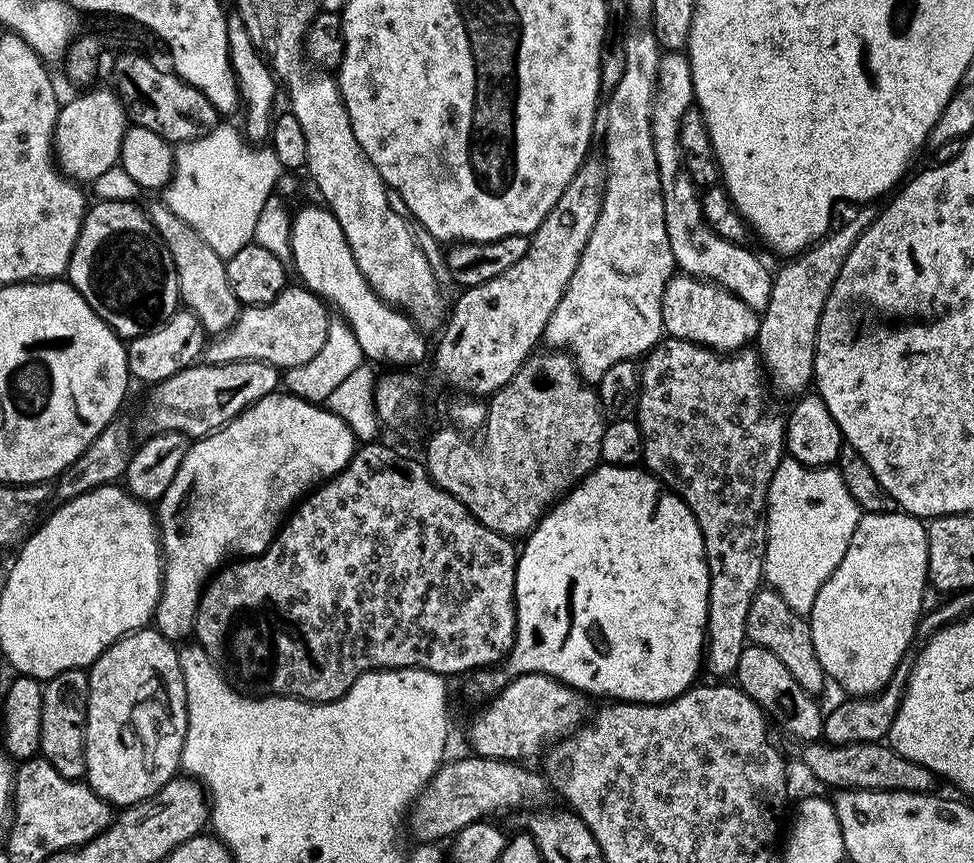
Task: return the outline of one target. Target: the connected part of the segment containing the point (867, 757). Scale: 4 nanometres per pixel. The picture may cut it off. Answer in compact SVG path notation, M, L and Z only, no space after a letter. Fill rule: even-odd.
M817 742L815 744L803 745L804 764L812 771L816 780L829 784L832 790L863 788L866 791L912 791L931 793L938 783L936 773L931 772L926 766L918 762L910 762L910 758L902 758L894 749L884 742L875 744L829 744Z

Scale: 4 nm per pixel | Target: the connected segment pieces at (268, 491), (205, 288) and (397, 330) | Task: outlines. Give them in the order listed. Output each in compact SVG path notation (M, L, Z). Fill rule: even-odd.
M273 394L262 398L257 404L251 404L245 412L235 416L229 424L219 428L217 432L211 432L208 436L193 439L189 443L186 458L182 458L182 466L178 466L178 474L174 474L174 482L170 482L170 486L166 489L166 494L162 494L162 498L154 508L154 515L158 525L158 535L160 537L160 547L162 549L160 600L156 603L156 611L154 613L154 627L156 631L161 632L164 637L173 642L187 641L196 631L198 602L213 573L229 558L261 556L272 545L272 539L276 537L282 521L289 515L293 505L305 494L323 484L324 481L330 480L339 474L350 462L352 453L356 451L357 447L358 440L353 436L351 429L348 428L342 418L336 417L334 413L328 411L327 407L310 404L307 400L300 400L296 396L287 394Z
M156 198L152 205L147 205L146 215L148 221L156 227L156 232L164 239L164 244L170 250L170 258L174 258L174 266L178 274L178 290L180 291L181 305L187 311L193 312L202 322L205 333L219 334L231 328L232 323L240 314L241 302L230 290L230 282L226 278L226 260L225 257L214 254L210 246L170 206L164 203L163 199Z
M323 206L304 208L292 217L292 258L296 272L300 275L299 283L320 297L325 304L336 308L339 319L348 324L356 344L362 346L365 361L373 365L412 366L424 355L429 355L430 348L424 345L425 333L417 328L409 316L399 308L386 303L366 282L354 254L338 226L338 218ZM336 307L336 308L335 308Z

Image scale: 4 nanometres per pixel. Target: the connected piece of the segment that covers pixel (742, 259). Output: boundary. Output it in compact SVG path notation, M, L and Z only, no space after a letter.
M665 51L658 62L658 82L650 114L650 134L654 138L654 162L658 162L658 178L662 186L662 210L666 218L666 238L670 238L670 250L676 259L676 268L683 275L708 280L730 294L742 298L750 310L763 314L770 302L773 269L767 268L758 257L743 244L726 242L704 221L700 205L701 189L689 178L682 162L680 127L682 114L693 107L694 78L690 62L683 51Z

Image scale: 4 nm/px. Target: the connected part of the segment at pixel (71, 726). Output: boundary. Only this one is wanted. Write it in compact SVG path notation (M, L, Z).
M83 668L62 670L44 684L42 694L42 738L39 755L62 774L62 778L80 780L88 771L84 753L84 723L88 721L88 691L90 682Z

